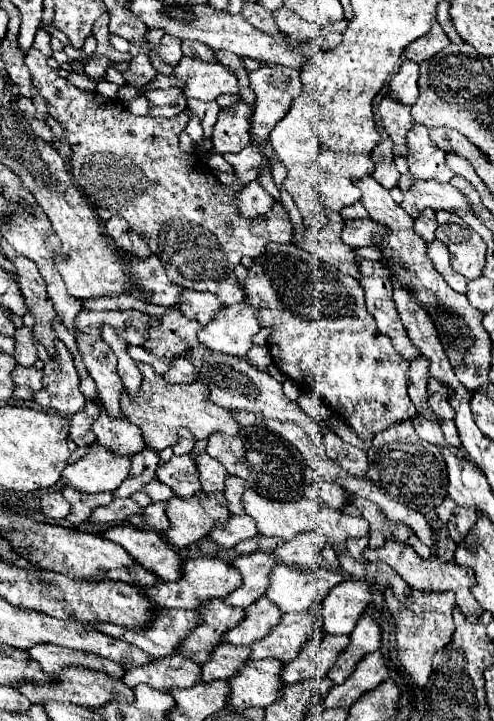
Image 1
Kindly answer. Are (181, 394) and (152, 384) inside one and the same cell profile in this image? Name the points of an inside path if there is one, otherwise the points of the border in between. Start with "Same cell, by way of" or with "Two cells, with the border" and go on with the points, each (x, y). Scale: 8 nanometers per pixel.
Same cell, by way of (167, 393)

